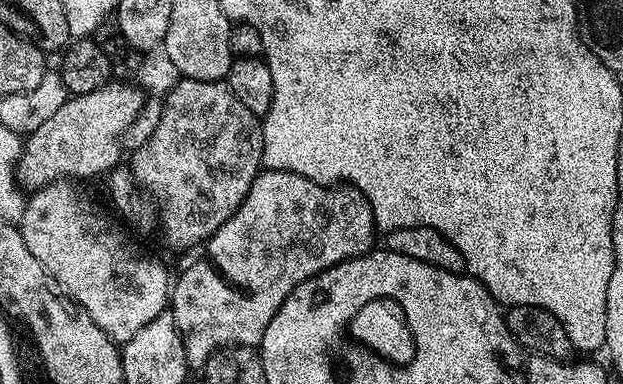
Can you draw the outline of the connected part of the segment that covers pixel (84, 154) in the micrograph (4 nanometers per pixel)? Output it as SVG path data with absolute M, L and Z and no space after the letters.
M117 79L110 80L99 91L87 91L70 96L44 123L39 123L35 131L24 138L21 158L17 161L17 176L20 184L26 190L36 191L44 185L53 185L66 179L81 179L77 177L97 177L108 175L122 164L122 137L128 128L135 123L142 109L147 105L147 97L136 84L120 85Z

